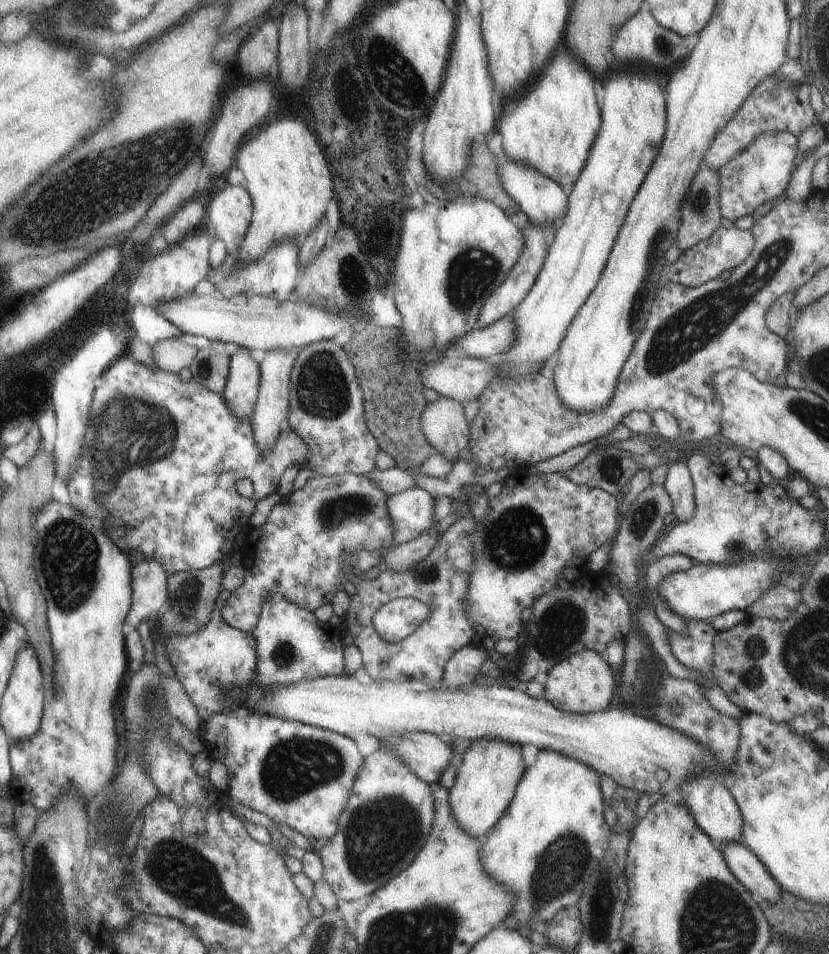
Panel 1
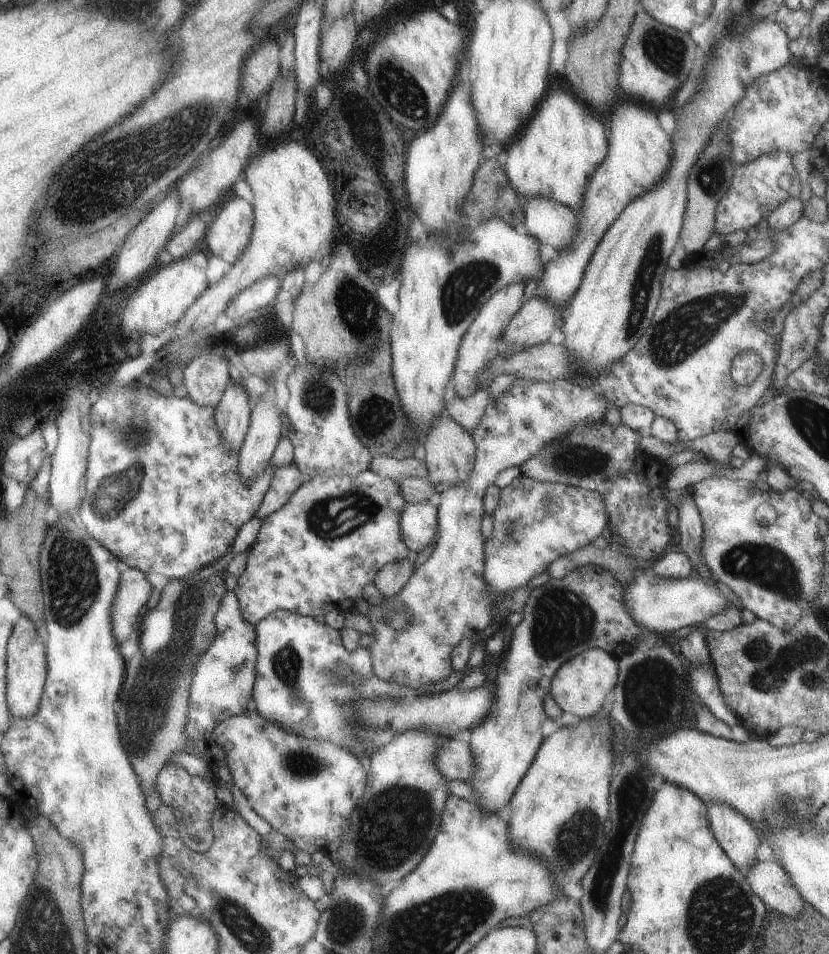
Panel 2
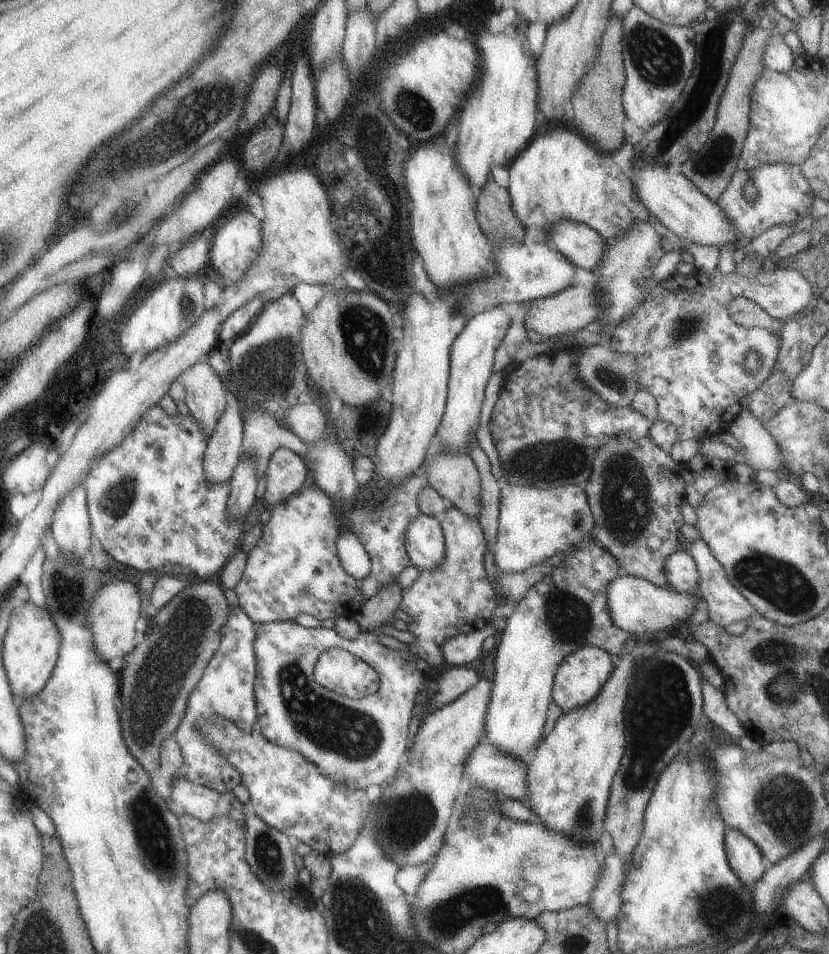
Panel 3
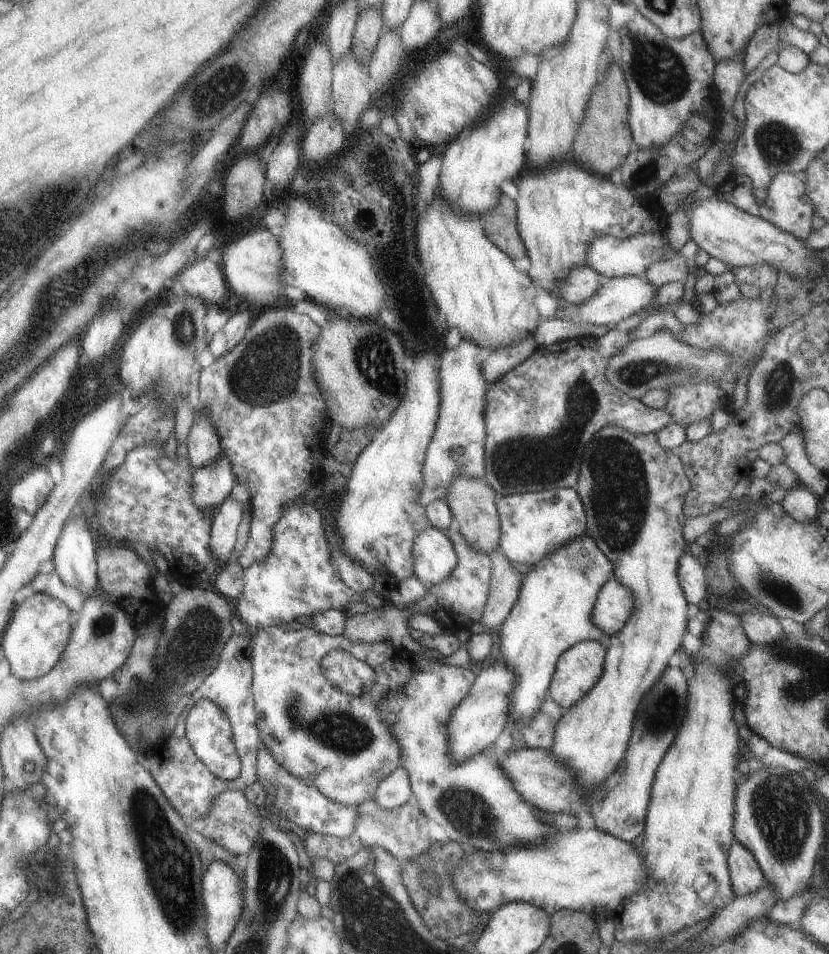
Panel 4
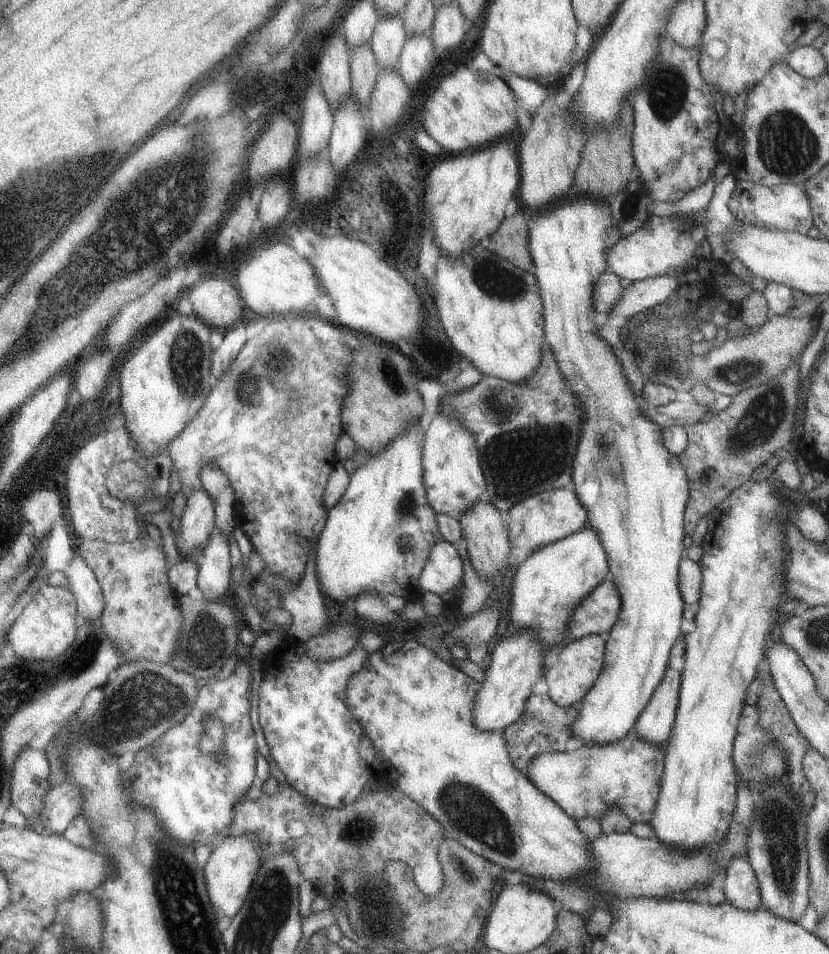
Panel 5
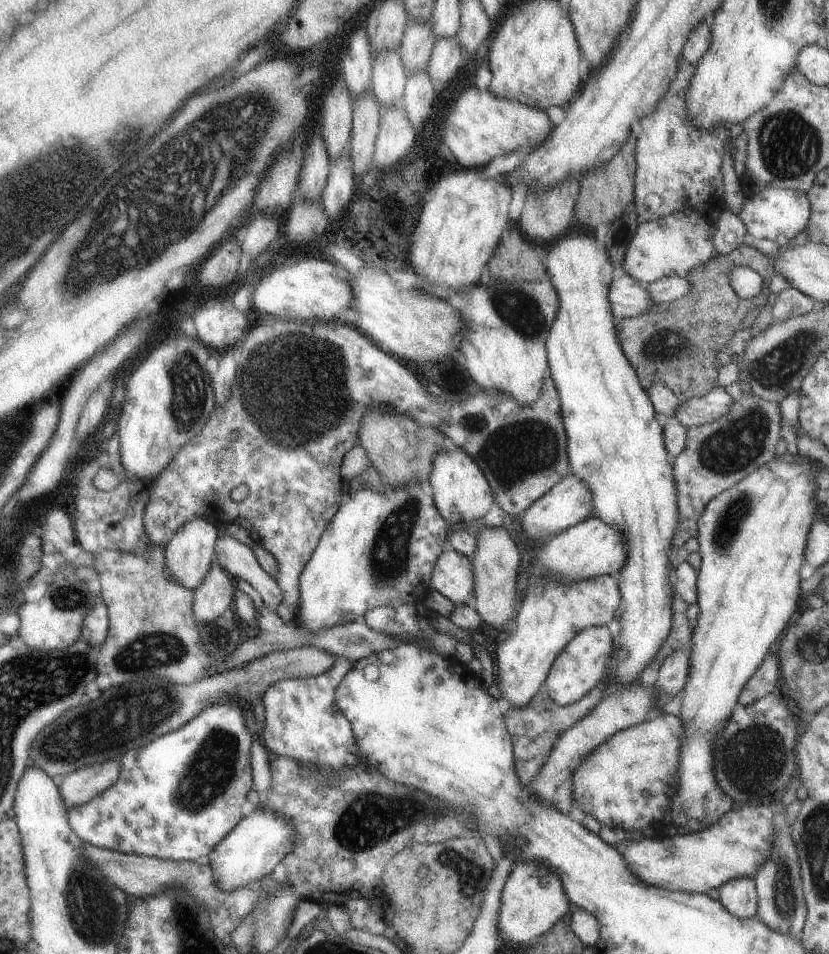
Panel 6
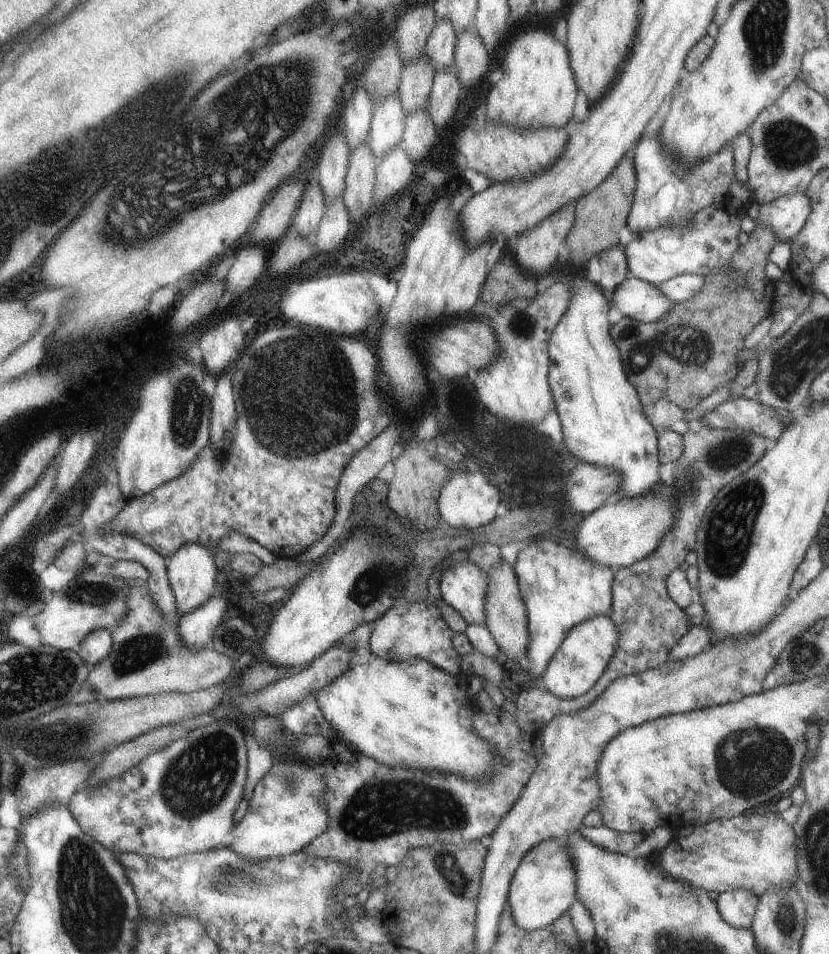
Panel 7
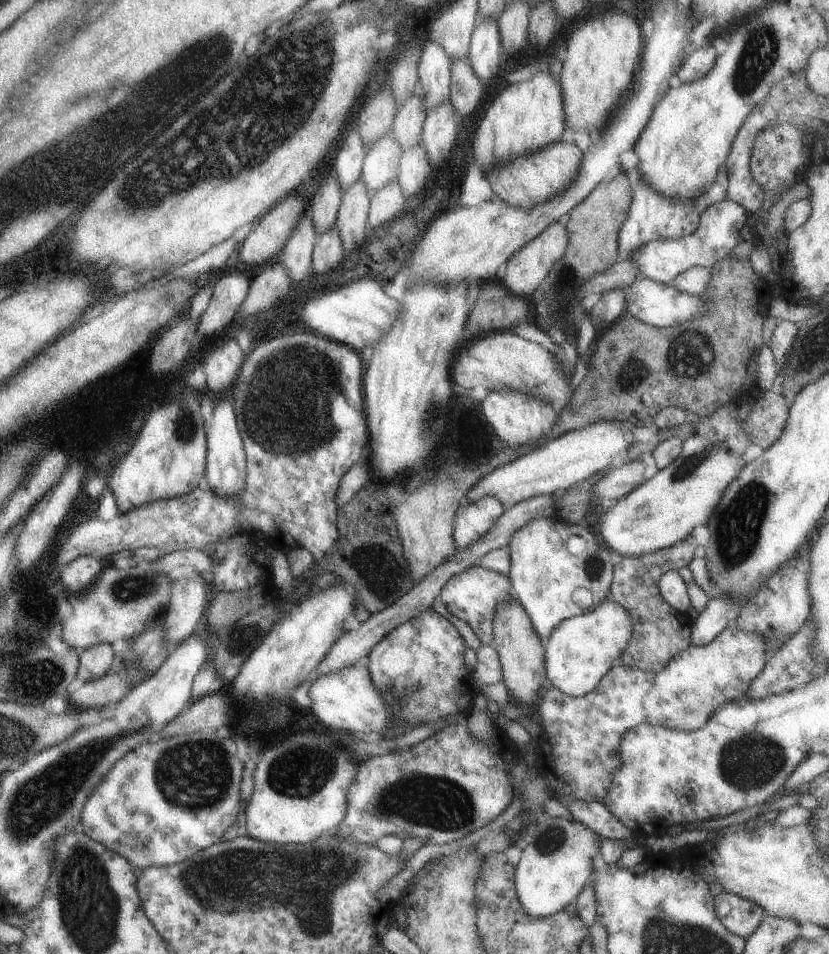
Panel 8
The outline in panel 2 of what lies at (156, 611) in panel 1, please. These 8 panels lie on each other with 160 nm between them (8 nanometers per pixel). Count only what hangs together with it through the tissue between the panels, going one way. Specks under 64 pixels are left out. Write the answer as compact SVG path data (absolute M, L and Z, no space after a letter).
M139 569L120 572L114 602L110 608L110 627L117 644L127 640L137 622L141 606L150 597L151 586Z

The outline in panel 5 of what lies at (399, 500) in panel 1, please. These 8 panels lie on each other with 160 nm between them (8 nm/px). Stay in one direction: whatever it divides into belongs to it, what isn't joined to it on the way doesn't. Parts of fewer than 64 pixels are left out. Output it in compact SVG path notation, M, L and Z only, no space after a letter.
M436 541L417 577L417 591L441 596L459 589L462 586L461 568L463 563L455 547L447 541Z

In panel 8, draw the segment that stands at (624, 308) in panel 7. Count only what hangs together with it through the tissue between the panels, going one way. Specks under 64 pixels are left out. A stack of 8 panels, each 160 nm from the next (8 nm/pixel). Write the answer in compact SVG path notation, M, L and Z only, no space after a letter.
M637 277L625 292L628 298L625 302L626 314L641 322L656 327L670 327L700 317L704 311L704 302L698 296L691 296L678 290L671 285L653 282L645 277Z

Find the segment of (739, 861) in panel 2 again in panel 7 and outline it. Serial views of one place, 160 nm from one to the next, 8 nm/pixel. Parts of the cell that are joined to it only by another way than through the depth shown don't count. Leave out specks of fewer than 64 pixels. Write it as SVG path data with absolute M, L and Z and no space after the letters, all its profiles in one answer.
M745 889L719 893L714 903L719 916L732 927L750 928L758 898Z

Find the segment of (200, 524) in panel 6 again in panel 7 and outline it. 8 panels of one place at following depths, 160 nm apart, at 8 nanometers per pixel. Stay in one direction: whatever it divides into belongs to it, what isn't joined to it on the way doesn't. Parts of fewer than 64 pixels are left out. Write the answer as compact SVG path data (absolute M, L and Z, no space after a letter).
M187 543L175 549L173 554L165 558L166 577L169 588L174 596L176 612L179 615L186 615L200 604L203 604L211 595L215 594L215 572L213 553L203 545Z

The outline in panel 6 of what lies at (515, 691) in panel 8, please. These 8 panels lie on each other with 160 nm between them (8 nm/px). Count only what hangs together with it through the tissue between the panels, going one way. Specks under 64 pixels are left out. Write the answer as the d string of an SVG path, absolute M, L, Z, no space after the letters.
M503 527L484 528L475 534L476 549L470 558L474 582L474 609L480 619L494 628L503 631L509 619L514 618L517 604L520 600L520 592L517 591L517 573L519 568L519 552Z

